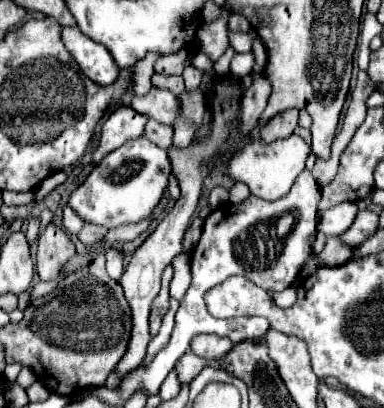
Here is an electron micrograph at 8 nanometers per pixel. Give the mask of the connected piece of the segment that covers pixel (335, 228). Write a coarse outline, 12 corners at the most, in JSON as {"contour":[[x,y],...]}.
{"contour":[[357,204],[319,212],[317,230],[339,236],[351,228]]}

